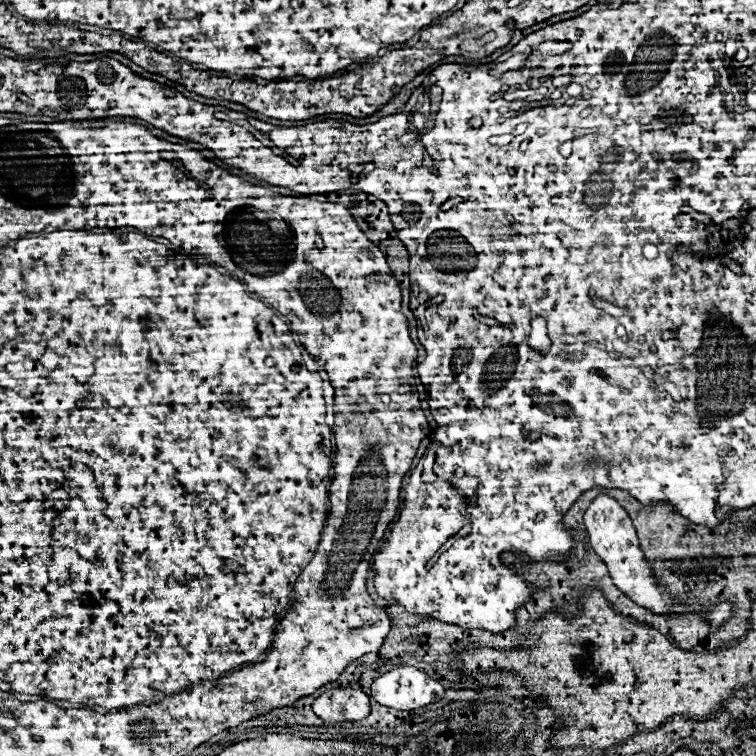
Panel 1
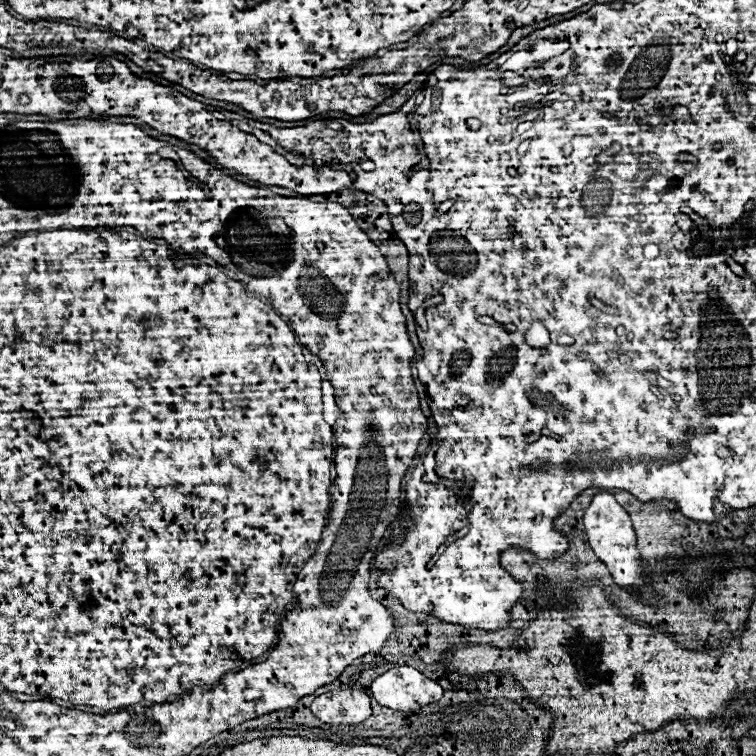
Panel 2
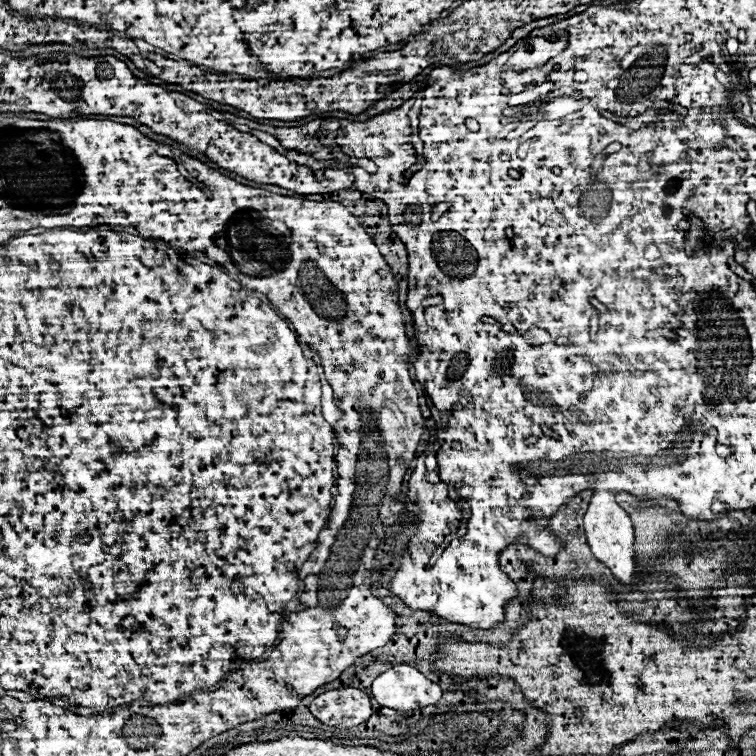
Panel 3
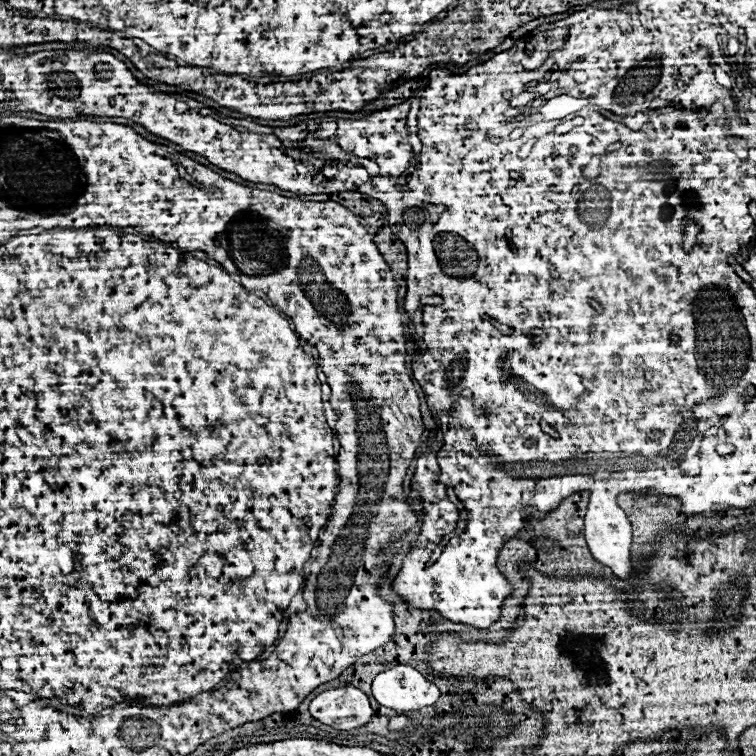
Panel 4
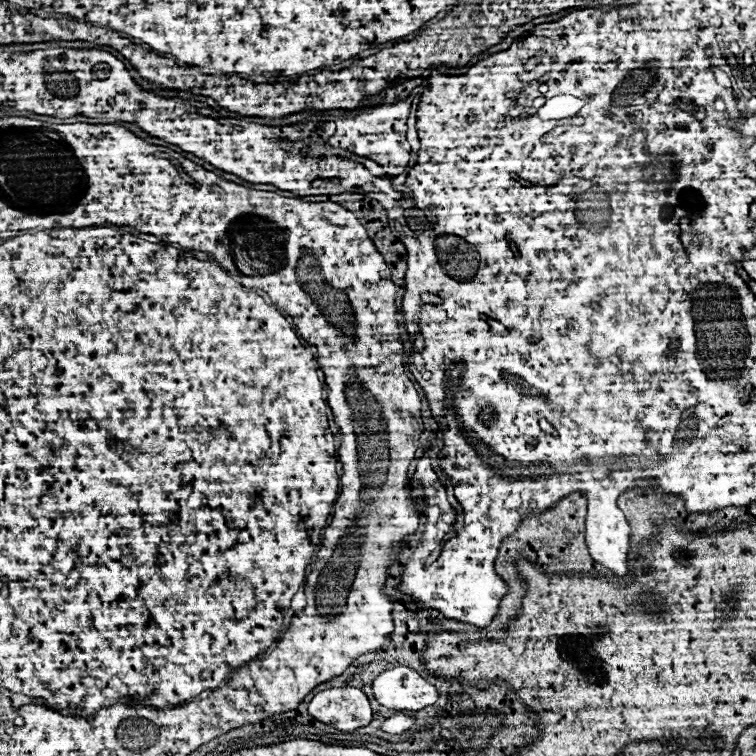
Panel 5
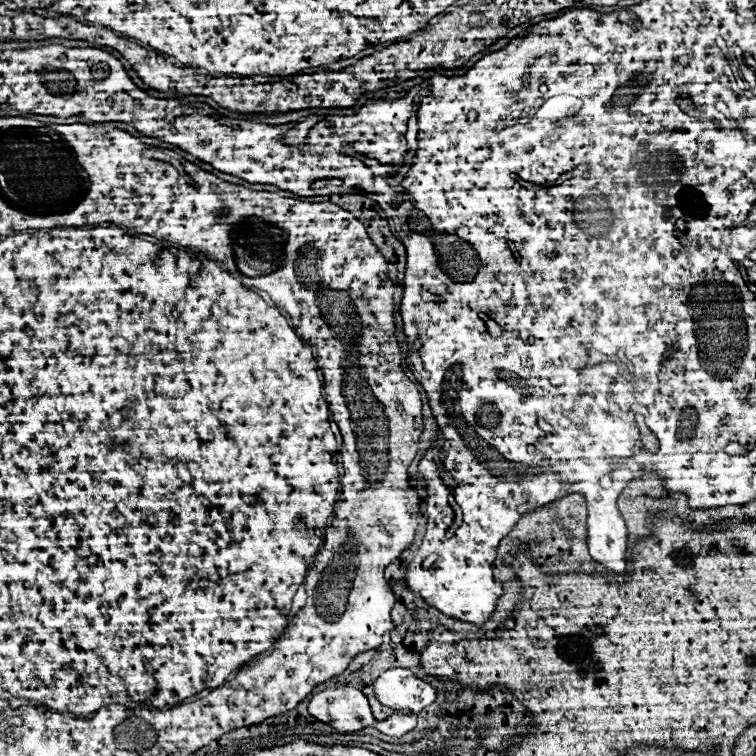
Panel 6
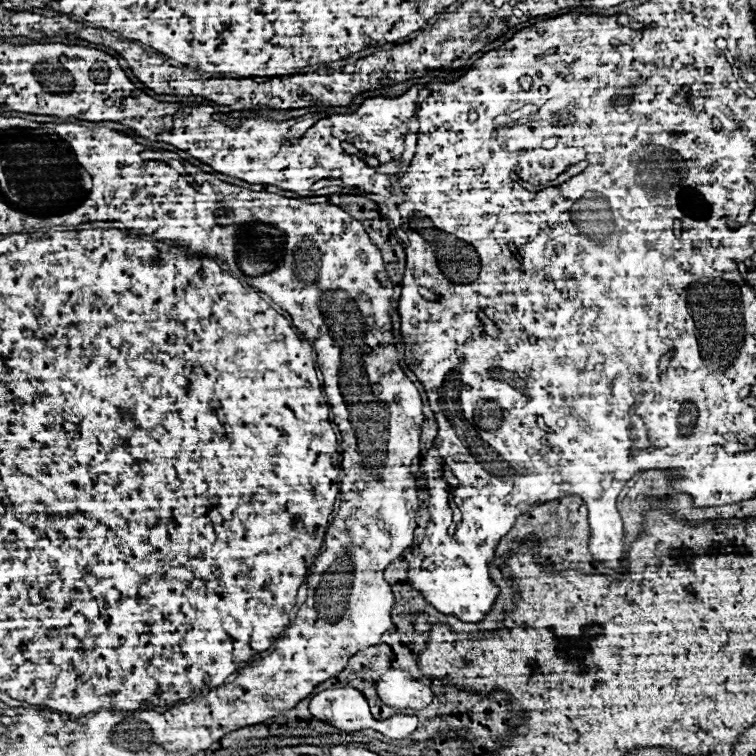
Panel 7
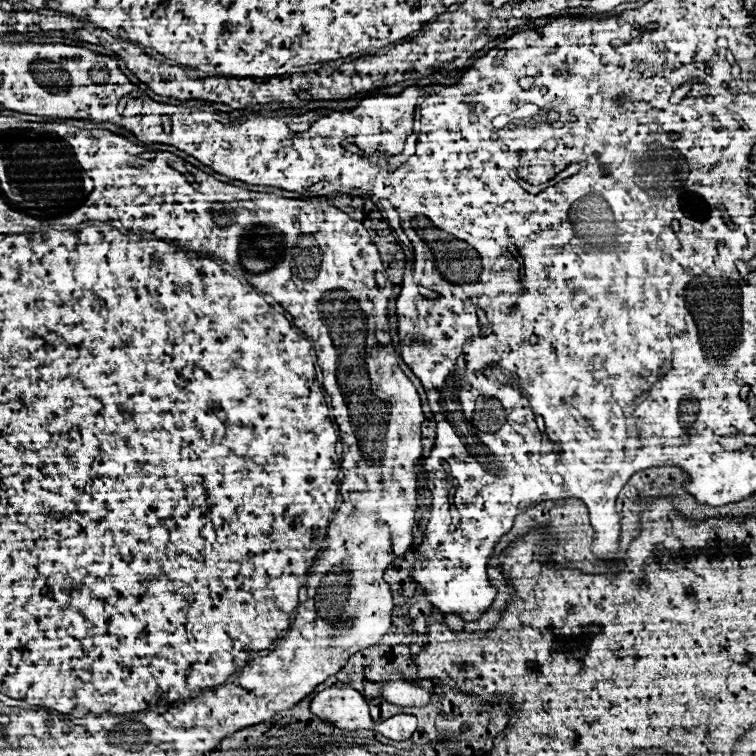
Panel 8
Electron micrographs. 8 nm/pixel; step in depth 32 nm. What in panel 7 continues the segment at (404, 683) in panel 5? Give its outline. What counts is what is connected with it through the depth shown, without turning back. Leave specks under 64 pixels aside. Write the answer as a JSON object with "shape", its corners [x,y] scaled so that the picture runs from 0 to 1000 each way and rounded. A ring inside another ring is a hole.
{"shape":[[[513,886],[497,902],[500,923],[519,937],[558,939],[574,926],[574,913],[558,899],[545,897],[537,886]]]}

